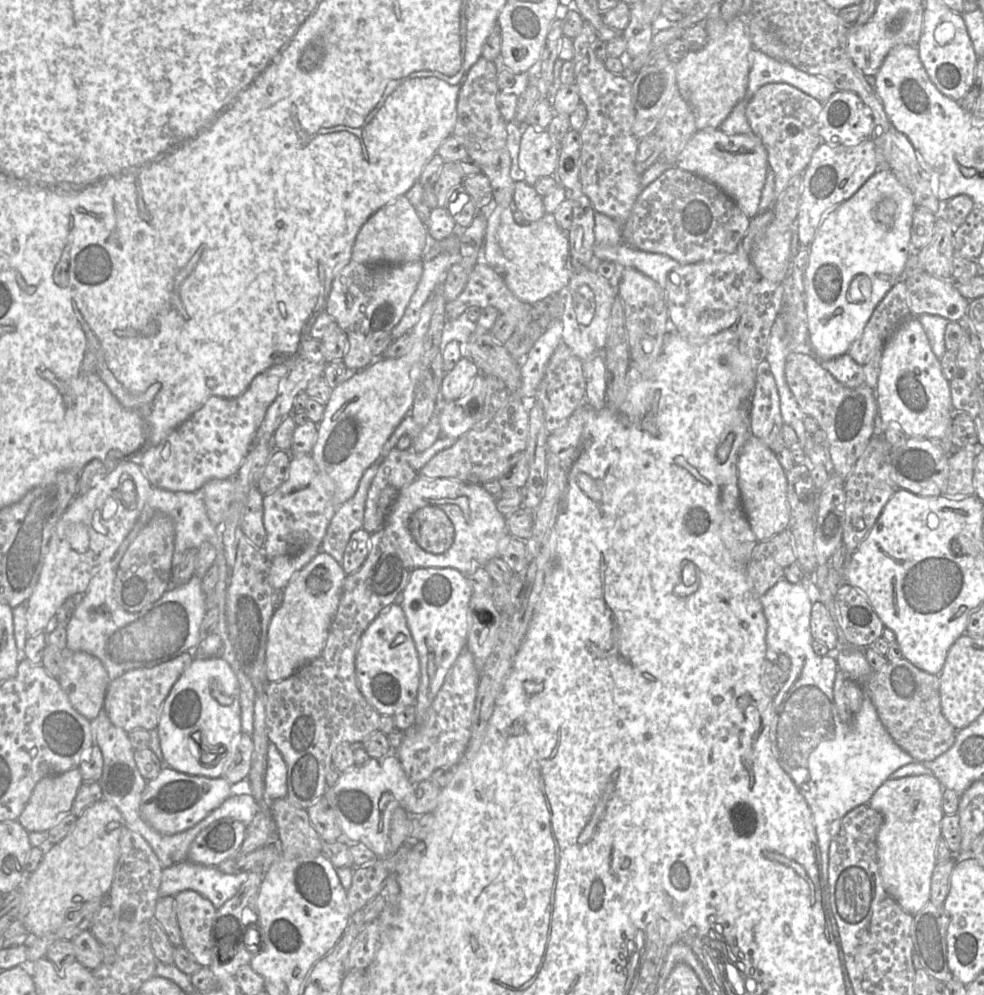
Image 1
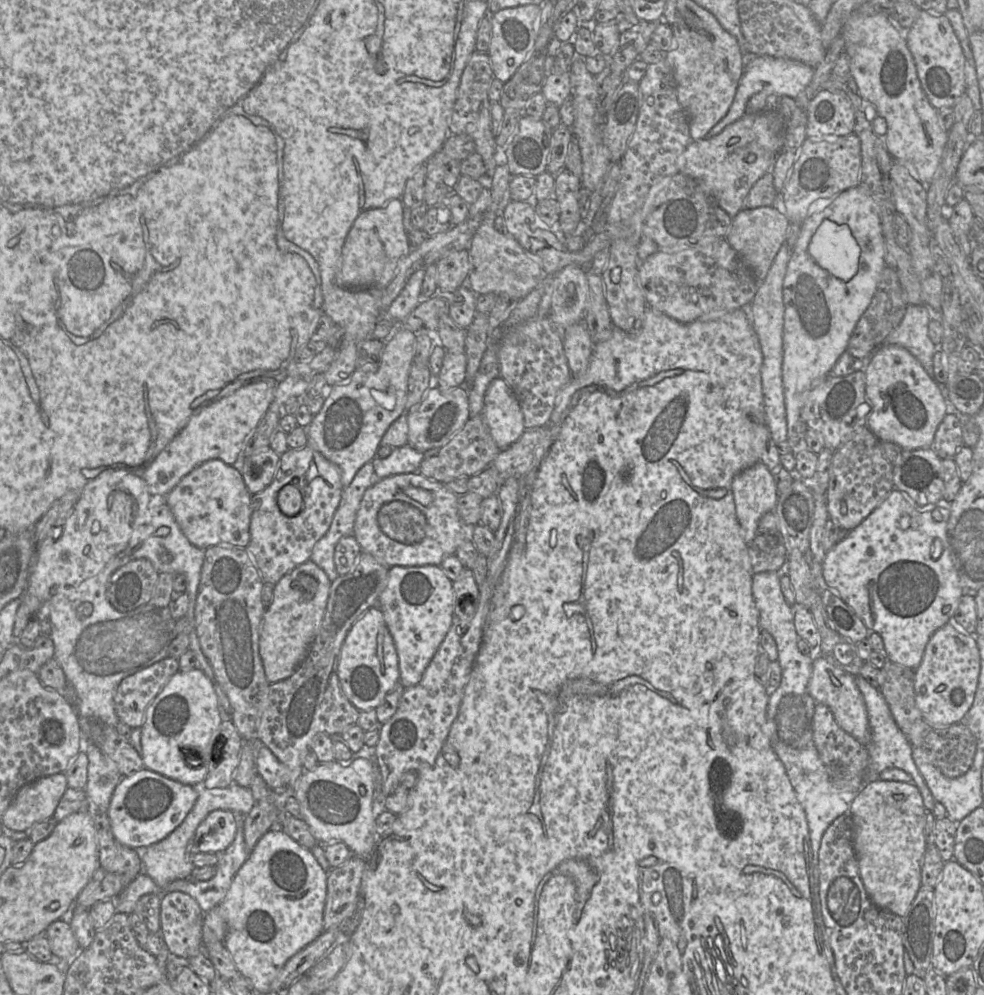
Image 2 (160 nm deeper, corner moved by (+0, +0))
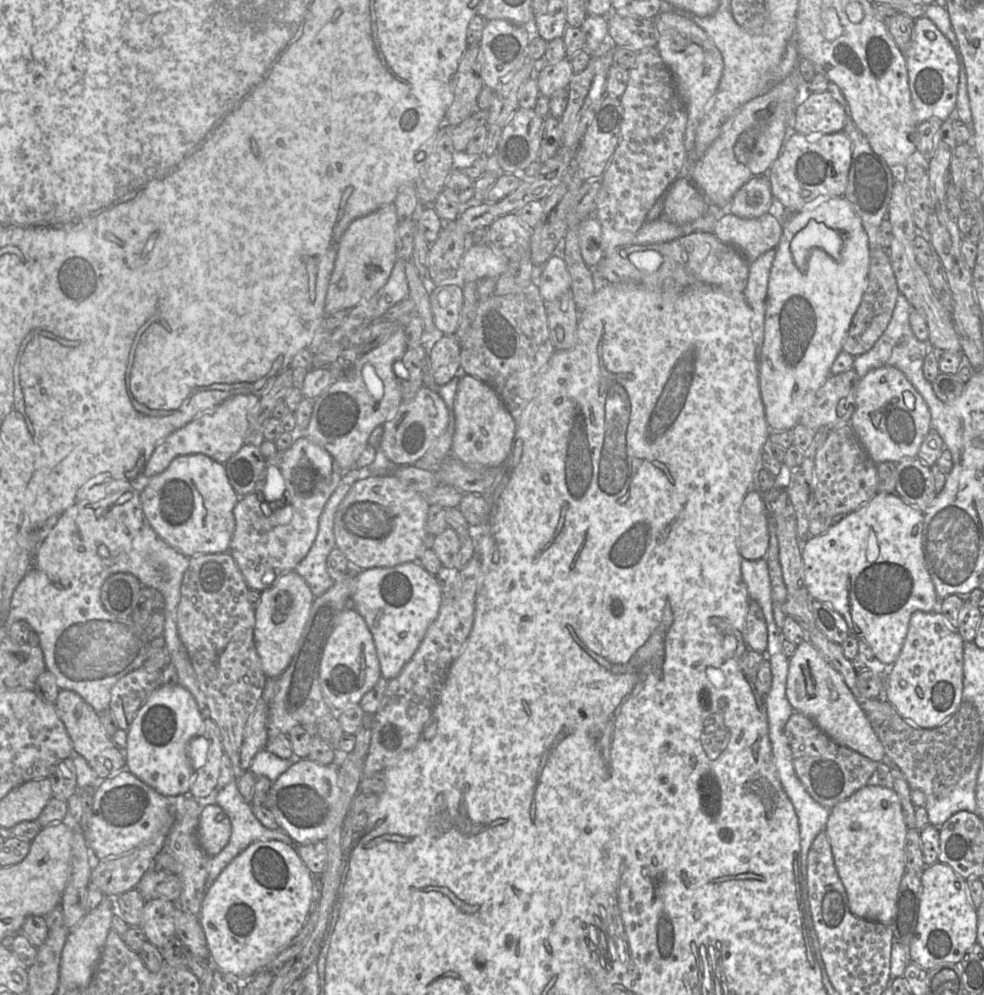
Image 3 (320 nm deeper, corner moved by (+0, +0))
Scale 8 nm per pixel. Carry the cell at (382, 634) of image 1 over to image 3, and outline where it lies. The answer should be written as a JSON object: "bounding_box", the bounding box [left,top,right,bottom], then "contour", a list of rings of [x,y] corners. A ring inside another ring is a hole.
{"bounding_box":[320,608,380,713],"contour":[[[353,608],[344,609],[328,638],[320,667],[323,697],[333,713],[359,704],[363,695],[380,678],[380,668],[372,634],[363,617]]]}

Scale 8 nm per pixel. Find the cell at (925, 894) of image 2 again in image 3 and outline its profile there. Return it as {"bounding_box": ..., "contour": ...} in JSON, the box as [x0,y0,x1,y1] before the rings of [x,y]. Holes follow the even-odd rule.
{"bounding_box":[891,871,922,947],"contour":[[[906,871],[901,879],[896,911],[891,922],[893,942],[910,947],[916,936],[916,927],[922,895],[921,875]]]}

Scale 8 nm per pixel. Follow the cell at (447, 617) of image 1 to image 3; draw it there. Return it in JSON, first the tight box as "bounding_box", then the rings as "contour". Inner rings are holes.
{"bounding_box":[351,562,443,680],"contour":[[[406,562],[394,567],[377,567],[362,570],[356,575],[351,602],[365,620],[374,640],[380,677],[391,680],[397,677],[418,649],[430,624],[437,618],[443,597],[435,576],[418,562]]]}

